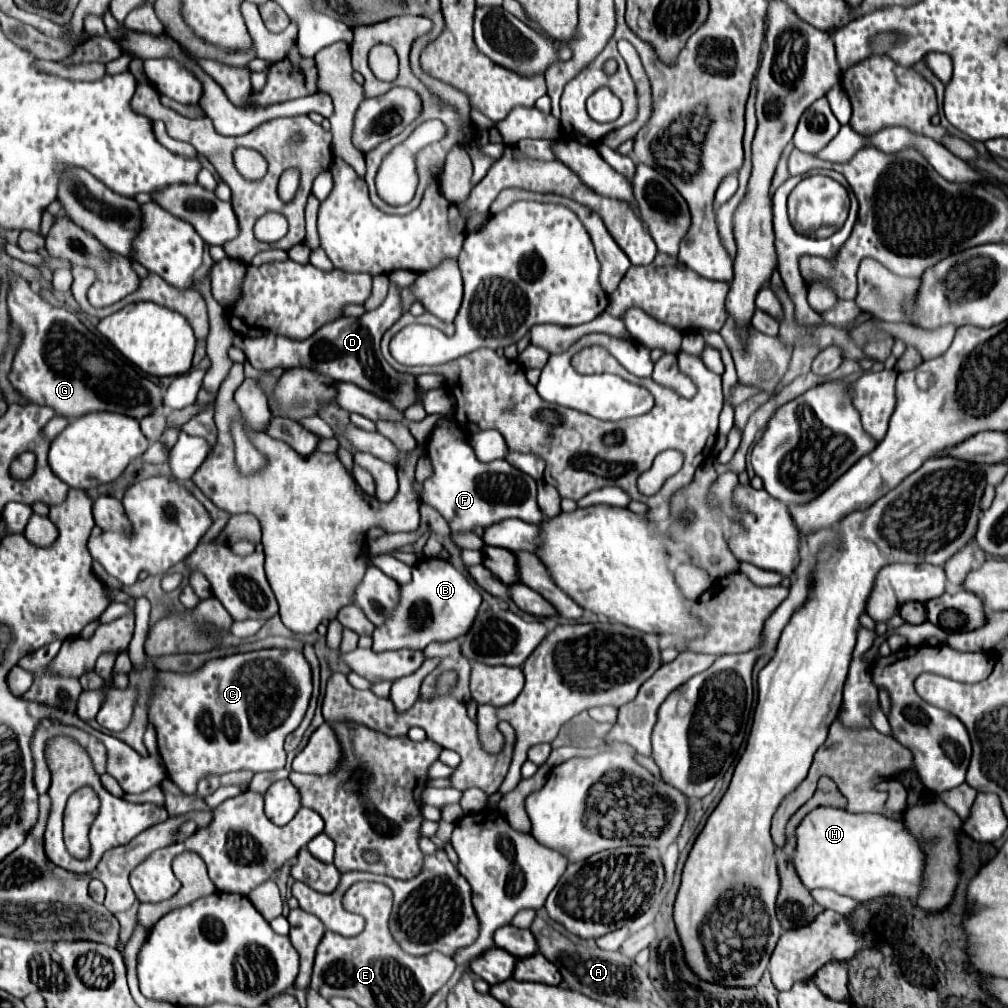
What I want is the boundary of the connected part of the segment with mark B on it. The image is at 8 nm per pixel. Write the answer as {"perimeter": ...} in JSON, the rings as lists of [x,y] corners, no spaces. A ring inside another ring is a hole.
{"perimeter":[[[423,557],[413,565],[413,579],[399,587],[399,601],[387,621],[373,631],[373,651],[413,649],[423,651],[429,643],[445,643],[463,637],[481,605],[479,589],[449,561]]]}

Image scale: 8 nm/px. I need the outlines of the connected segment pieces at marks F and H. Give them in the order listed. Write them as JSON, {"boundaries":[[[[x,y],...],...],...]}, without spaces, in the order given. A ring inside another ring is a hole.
{"boundaries":[[[[451,423],[447,427],[435,427],[427,437],[425,457],[431,459],[433,475],[423,483],[423,503],[429,503],[445,517],[451,533],[473,531],[475,527],[485,529],[511,517],[537,525],[545,519],[537,505],[535,479],[519,473],[519,469],[505,459],[481,463],[459,425]]],[[[835,807],[813,809],[797,827],[797,849],[795,849],[795,869],[803,885],[813,889],[833,889],[841,895],[853,897],[861,903],[879,897],[899,897],[917,903],[923,889],[925,875],[925,841],[915,837],[905,829],[903,821],[877,815],[877,813],[847,813]]]]}

